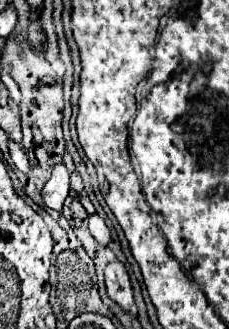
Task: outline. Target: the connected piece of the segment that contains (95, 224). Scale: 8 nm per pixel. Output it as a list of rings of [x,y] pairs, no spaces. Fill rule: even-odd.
[[[89,216],[89,232],[95,240],[103,246],[107,246],[111,241],[111,232],[107,224],[103,222],[101,216]]]

